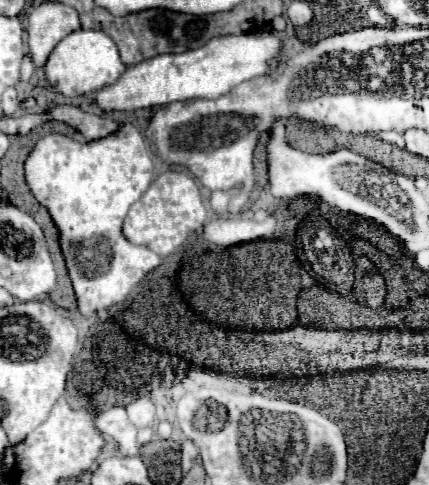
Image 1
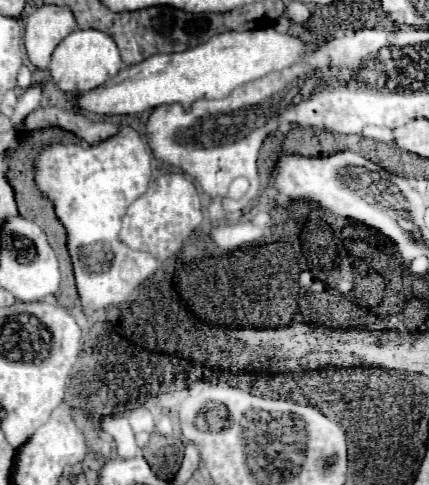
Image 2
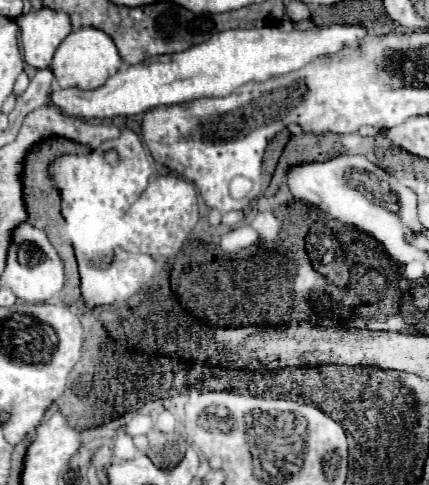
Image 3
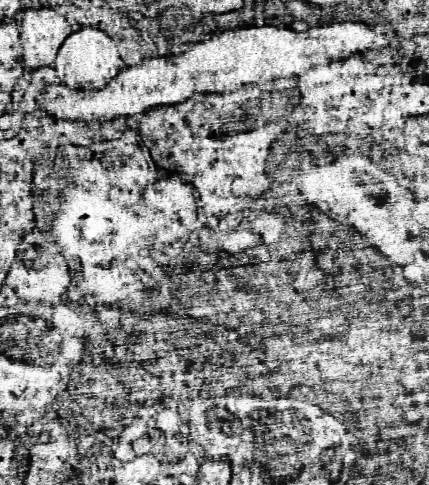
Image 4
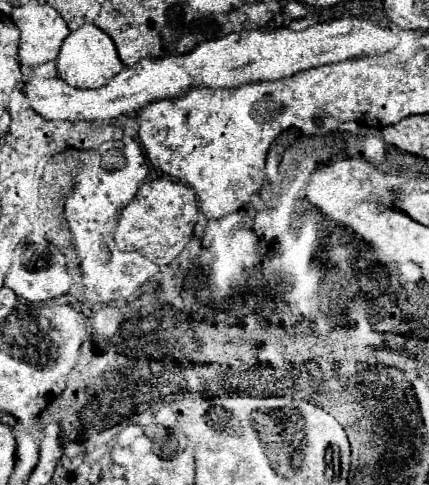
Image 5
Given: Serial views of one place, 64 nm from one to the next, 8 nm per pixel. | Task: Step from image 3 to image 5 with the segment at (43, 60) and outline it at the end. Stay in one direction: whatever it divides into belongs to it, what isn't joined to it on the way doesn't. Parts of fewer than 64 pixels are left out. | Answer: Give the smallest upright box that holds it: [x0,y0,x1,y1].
[10,2,70,68]

